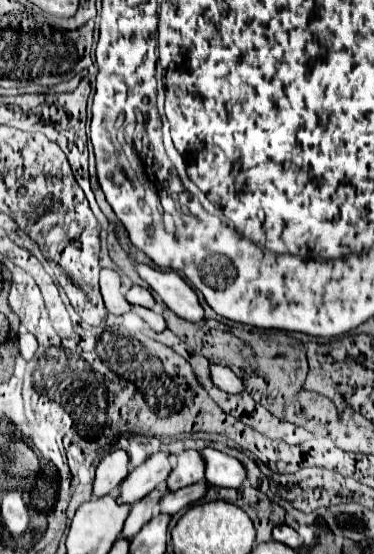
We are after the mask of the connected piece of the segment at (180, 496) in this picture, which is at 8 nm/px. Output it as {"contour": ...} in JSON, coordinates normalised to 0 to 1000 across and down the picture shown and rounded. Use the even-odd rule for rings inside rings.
{"contour":[[[527,870],[516,877],[495,877],[495,881],[468,884],[468,888],[441,888],[441,895],[425,906],[430,924],[473,928],[495,913],[537,903],[553,892],[553,884],[559,884],[559,870]]]}

